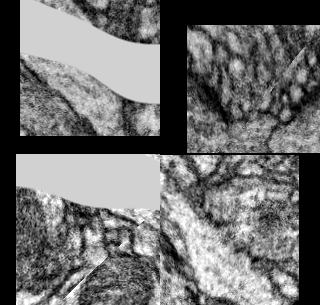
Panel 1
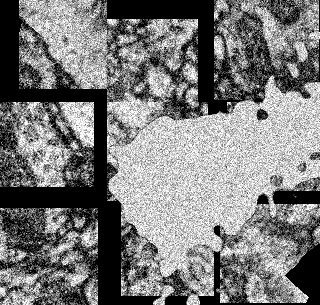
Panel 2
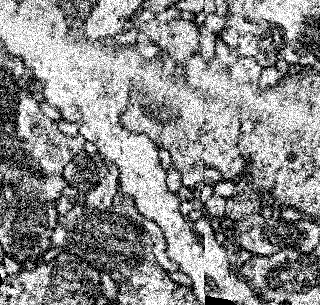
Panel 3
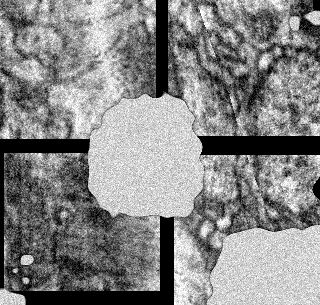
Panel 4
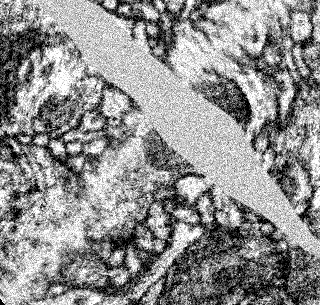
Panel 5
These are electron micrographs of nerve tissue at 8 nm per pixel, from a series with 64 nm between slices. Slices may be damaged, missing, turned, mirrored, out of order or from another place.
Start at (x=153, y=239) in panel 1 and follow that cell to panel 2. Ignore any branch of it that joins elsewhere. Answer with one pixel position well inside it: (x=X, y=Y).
(x=93, y=294)

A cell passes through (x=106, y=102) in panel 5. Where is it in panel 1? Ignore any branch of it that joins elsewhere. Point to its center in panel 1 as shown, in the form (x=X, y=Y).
(x=198, y=47)

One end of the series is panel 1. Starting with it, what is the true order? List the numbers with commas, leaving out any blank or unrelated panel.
1, 2, 3, 4, 5

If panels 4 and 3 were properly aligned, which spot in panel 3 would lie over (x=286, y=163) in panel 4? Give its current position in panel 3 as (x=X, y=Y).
(x=308, y=166)

